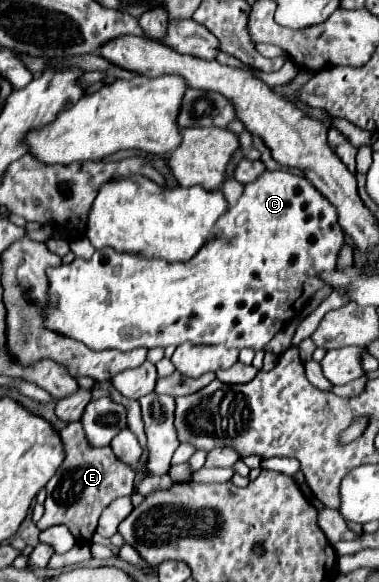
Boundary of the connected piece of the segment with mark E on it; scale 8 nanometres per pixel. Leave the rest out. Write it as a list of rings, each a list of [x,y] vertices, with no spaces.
[[[79,421],[67,423],[67,427],[61,429],[61,439],[67,457],[63,465],[57,469],[57,473],[45,485],[47,489],[45,515],[41,517],[37,527],[43,531],[51,525],[65,525],[67,529],[71,529],[77,541],[89,541],[95,533],[101,511],[117,497],[125,497],[133,493],[135,475],[131,469],[127,469],[127,465],[123,465],[113,455],[109,447],[91,447],[87,443],[87,437]]]

